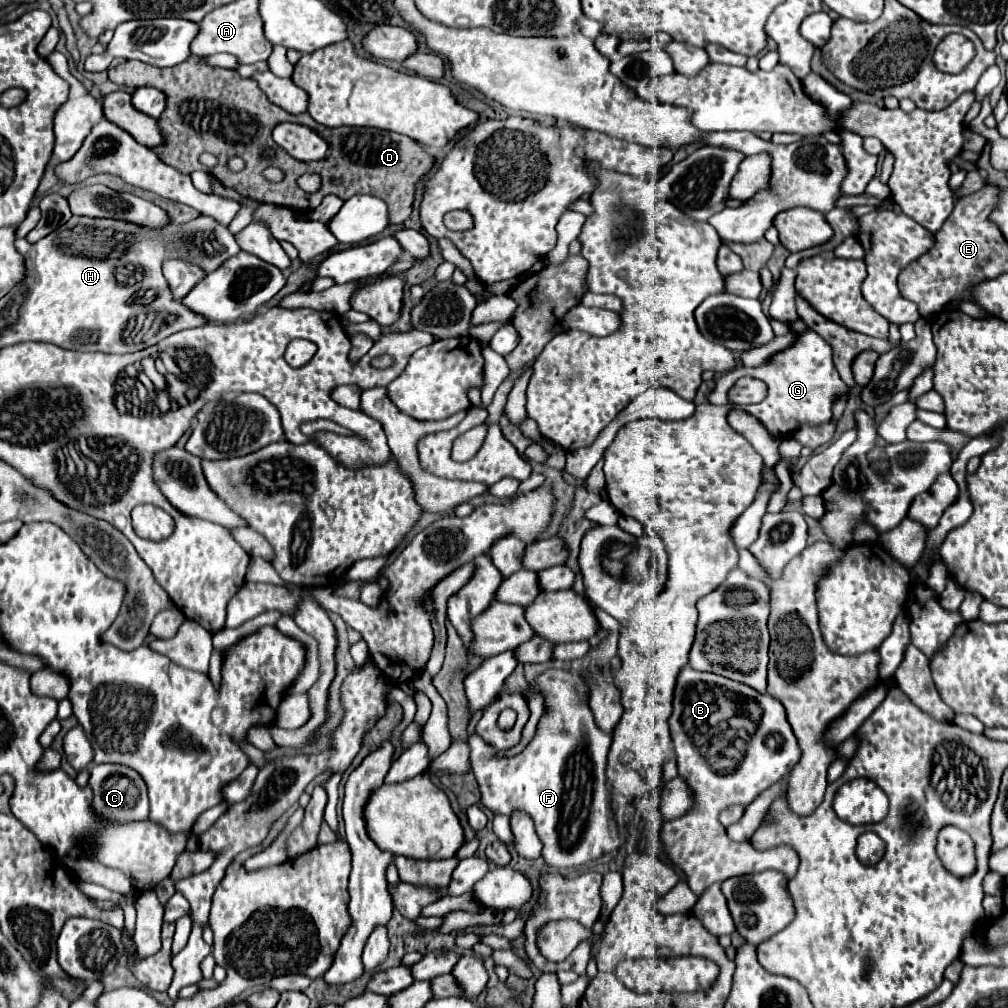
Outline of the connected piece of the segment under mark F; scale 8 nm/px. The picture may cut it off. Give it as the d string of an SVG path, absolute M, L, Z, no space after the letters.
M547 670L533 682L529 688L523 690L525 696L531 692L543 692L545 694L545 708L549 708L547 714L541 716L537 724L537 734L529 742L529 746L515 758L495 758L497 750L489 744L485 744L477 734L469 738L471 748L471 766L479 782L481 790L481 802L495 814L503 814L511 818L513 812L525 812L533 824L535 830L543 842L541 856L545 858L545 864L551 868L575 868L587 862L593 862L601 858L603 854L617 850L623 840L615 840L613 836L613 824L609 818L609 790L605 786L605 766L607 766L607 752L611 746L609 734L601 734L597 730L597 724L593 722L593 714L589 706L581 706L575 686L581 678L577 674L571 674L567 670Z

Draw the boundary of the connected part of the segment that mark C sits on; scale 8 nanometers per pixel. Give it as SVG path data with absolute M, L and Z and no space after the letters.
M95 764L91 768L89 786L93 790L91 810L109 822L139 822L145 820L149 814L149 800L145 794L145 782L141 782L141 776L135 770L129 770L127 766L113 766L113 764Z

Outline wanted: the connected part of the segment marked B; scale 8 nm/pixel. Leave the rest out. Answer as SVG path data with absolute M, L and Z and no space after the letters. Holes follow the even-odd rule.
M685 666L677 678L669 726L677 754L677 770L693 790L695 810L683 818L665 822L661 840L669 860L685 872L691 890L701 894L713 882L725 882L733 876L769 868L781 870L787 878L793 878L799 858L791 848L781 846L761 852L747 842L733 842L717 818L719 812L731 804L749 806L763 790L787 776L799 762L801 748L787 722L783 704L747 684ZM769 736L777 740L775 748L765 744Z

